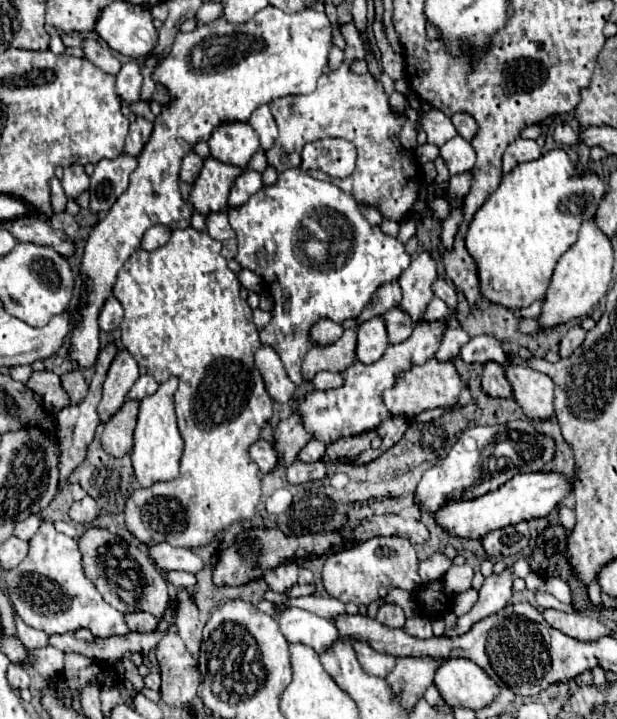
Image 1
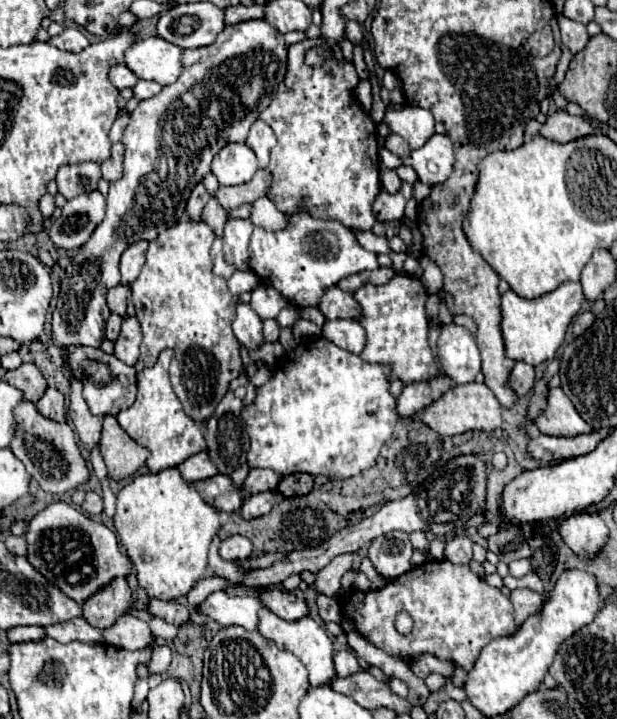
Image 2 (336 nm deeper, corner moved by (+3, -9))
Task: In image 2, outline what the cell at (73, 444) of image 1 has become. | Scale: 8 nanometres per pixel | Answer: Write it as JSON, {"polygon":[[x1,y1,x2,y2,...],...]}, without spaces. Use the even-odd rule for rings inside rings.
{"polygon":[[111,314,111,316,109,316,107,326,105,326,105,338,107,338,107,340,111,340,111,342,117,340,119,330,121,330,121,320,123,320,123,318,117,316,117,314]]}

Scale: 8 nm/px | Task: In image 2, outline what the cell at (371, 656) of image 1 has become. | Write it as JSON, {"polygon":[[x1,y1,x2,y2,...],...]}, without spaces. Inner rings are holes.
{"polygon":[[351,648,335,652,335,666,337,666,337,674,339,674,341,678,361,672,361,666,359,666,359,662,357,662,357,656,355,656,355,652,353,652]]}

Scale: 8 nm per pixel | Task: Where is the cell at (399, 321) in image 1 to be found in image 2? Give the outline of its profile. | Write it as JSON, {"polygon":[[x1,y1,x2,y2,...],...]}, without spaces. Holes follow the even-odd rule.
{"polygon":[[333,286,325,292,321,298,319,310,325,314,329,320,339,320,339,318,349,318,349,320,361,320,363,310,359,302,353,298,353,294,343,292,341,288]]}

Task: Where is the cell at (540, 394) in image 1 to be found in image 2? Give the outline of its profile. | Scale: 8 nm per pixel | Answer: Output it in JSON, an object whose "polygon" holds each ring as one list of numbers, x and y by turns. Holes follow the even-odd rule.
{"polygon":[[549,388,547,406,533,424,541,434,549,436,577,436,591,430,591,426,575,412,561,388]]}

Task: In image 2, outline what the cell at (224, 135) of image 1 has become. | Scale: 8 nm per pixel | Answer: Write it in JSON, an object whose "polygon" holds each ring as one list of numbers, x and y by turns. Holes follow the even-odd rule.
{"polygon":[[231,142,219,150,213,158,211,172,217,176,221,186,243,184,257,172,257,156,247,144]]}

